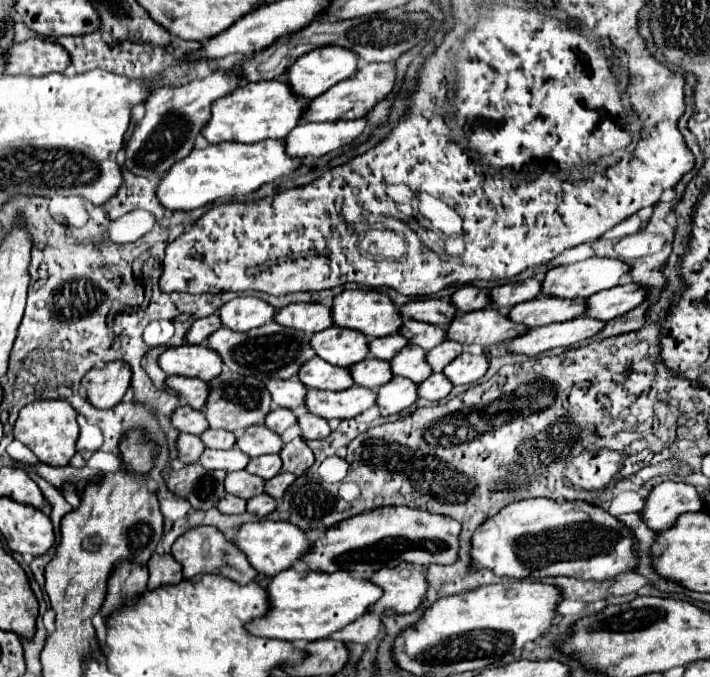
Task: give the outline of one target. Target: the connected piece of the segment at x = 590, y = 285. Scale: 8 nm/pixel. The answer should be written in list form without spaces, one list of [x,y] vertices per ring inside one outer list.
[[[592,257],[572,265],[554,267],[546,273],[542,283],[542,295],[552,297],[590,297],[598,291],[612,289],[620,279],[630,273],[630,265],[620,259]]]

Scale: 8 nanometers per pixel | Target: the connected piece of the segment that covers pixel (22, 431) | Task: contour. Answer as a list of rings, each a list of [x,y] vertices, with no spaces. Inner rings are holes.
[[[64,399],[32,401],[30,405],[20,409],[20,415],[14,427],[14,437],[22,441],[26,447],[30,447],[32,453],[42,463],[48,463],[54,467],[66,467],[76,453],[76,443],[80,435],[80,425],[76,419],[78,419],[78,413]]]

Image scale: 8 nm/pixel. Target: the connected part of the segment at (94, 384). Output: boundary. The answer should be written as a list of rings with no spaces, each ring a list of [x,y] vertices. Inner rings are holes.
[[[124,361],[106,363],[104,369],[90,369],[82,379],[88,401],[98,409],[110,409],[122,401],[130,385],[132,369]]]

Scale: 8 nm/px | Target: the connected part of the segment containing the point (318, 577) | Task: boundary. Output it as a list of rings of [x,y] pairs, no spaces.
[[[286,569],[274,575],[266,587],[268,611],[246,625],[256,637],[282,641],[318,641],[362,617],[382,597],[382,589],[366,579],[352,579],[346,571],[314,573]]]

